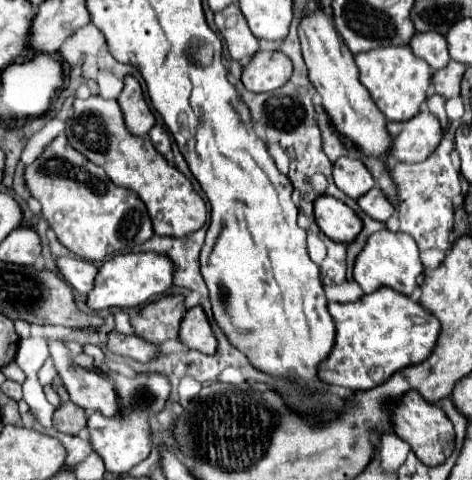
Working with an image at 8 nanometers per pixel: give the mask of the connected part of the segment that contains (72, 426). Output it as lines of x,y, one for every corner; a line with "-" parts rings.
66,401
54,411
54,427
60,433
76,435
80,429
86,427
86,411
82,411
82,407

